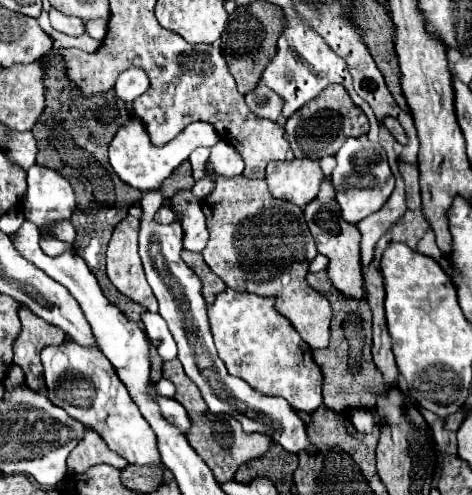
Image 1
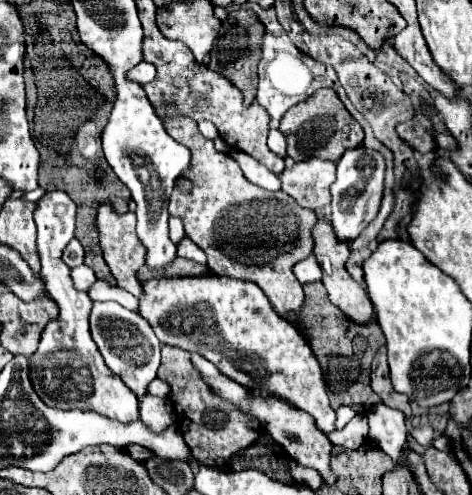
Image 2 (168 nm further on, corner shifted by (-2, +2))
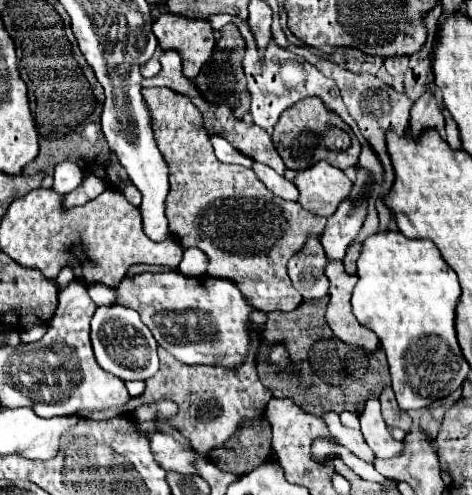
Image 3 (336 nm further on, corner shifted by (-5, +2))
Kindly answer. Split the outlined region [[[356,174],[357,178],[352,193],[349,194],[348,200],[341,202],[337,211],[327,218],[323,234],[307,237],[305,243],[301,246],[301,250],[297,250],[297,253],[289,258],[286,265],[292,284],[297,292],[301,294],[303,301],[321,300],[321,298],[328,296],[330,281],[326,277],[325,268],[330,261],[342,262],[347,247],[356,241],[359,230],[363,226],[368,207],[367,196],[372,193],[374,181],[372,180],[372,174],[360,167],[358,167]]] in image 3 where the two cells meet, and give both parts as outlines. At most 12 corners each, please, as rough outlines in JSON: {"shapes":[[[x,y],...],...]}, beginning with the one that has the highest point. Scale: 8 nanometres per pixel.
{"shapes":[[[358,167],[348,200],[318,236],[323,256],[342,262],[366,216],[372,174]],[[318,235],[286,269],[303,301],[328,296],[328,264]]]}

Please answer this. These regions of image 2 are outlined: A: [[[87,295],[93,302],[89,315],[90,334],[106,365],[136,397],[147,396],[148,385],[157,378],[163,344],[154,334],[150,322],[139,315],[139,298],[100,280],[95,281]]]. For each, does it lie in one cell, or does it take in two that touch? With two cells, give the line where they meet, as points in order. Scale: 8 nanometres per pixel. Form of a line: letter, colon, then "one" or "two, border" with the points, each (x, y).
A: two, border (92, 301), (116, 300), (138, 313)

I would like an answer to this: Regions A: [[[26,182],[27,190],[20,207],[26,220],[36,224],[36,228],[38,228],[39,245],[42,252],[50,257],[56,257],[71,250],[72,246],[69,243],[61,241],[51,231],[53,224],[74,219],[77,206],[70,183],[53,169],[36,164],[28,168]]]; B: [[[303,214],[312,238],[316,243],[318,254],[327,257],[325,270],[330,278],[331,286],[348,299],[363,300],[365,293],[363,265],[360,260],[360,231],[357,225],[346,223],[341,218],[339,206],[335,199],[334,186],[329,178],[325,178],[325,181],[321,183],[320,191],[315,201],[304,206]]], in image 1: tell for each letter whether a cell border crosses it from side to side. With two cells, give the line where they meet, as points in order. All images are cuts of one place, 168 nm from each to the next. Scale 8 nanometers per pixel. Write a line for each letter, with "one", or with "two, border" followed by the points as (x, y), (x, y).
A: one
B: one

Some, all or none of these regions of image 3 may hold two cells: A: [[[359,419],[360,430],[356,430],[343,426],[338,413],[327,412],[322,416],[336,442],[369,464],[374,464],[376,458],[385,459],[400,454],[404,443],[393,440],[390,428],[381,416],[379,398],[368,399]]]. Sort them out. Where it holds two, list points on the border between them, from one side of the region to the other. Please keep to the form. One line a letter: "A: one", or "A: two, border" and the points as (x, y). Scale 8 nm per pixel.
A: two, border (360, 429), (362, 437), (376, 457)

